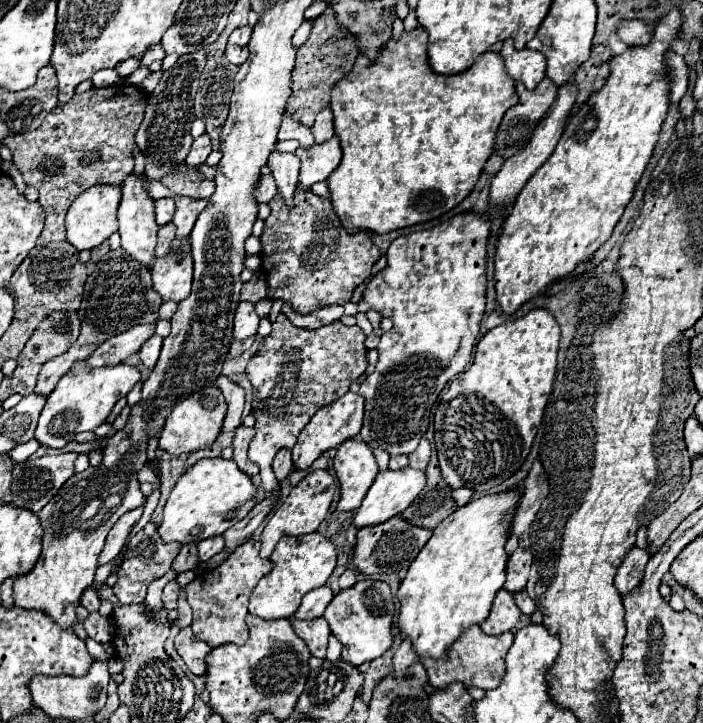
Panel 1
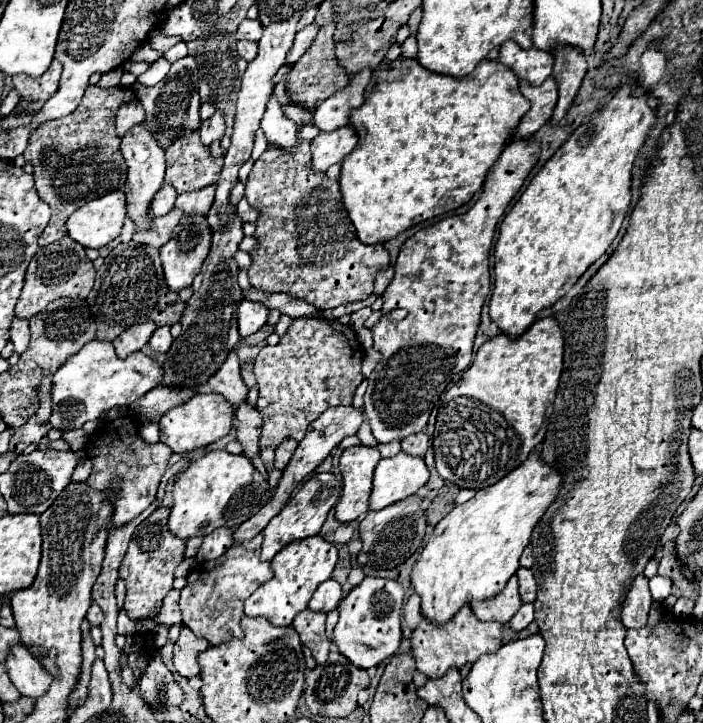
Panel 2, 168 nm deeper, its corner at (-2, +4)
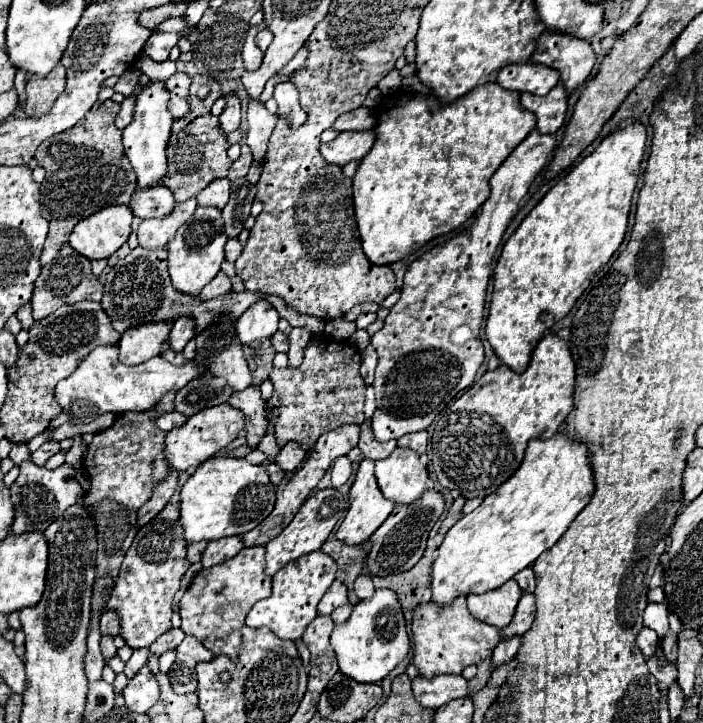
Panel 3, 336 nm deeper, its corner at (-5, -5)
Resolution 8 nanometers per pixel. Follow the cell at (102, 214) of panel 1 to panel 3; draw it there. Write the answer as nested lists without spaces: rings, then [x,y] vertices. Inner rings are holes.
[[[107,206],[73,228],[69,246],[89,260],[109,258],[127,242],[131,220],[133,212],[127,206]]]

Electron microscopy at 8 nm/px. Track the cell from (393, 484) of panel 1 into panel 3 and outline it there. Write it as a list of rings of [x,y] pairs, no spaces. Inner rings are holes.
[[[395,448],[385,460],[375,462],[375,478],[387,500],[411,504],[427,490],[427,470],[409,448]]]

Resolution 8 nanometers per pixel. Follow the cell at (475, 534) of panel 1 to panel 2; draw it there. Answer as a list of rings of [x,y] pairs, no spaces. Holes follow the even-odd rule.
[[[534,449],[522,463],[522,467],[516,467],[510,475],[506,475],[492,487],[478,491],[468,503],[456,505],[434,527],[418,563],[412,569],[412,587],[422,597],[422,615],[436,625],[444,625],[448,619],[452,619],[452,615],[458,613],[458,609],[464,603],[470,603],[474,599],[490,599],[498,595],[508,583],[508,579],[518,571],[520,555],[524,547],[530,543],[534,527],[546,513],[546,507],[550,507],[558,499],[560,489],[562,489],[560,471],[544,463],[540,451]]]

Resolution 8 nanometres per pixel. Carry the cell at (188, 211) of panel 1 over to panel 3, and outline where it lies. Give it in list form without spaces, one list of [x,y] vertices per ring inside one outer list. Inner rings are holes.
[[[227,178],[213,180],[213,184],[209,184],[209,188],[205,188],[197,196],[197,206],[213,204],[215,208],[223,208],[227,204],[227,200],[229,200],[229,192],[231,192],[231,182]]]

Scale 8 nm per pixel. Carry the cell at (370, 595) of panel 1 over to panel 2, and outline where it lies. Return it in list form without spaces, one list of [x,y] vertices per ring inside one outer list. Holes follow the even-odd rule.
[[[366,577],[358,587],[354,587],[348,597],[338,605],[340,621],[334,627],[334,645],[338,651],[356,667],[370,669],[392,657],[402,641],[400,629],[400,609],[402,609],[404,589],[394,579]]]

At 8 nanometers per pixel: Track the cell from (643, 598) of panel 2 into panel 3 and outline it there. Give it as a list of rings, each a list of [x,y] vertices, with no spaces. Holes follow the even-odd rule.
[[[643,626],[641,632],[637,634],[635,644],[637,644],[637,648],[643,652],[643,656],[649,658],[649,656],[655,652],[655,646],[657,646],[657,634],[655,634],[655,630]]]

